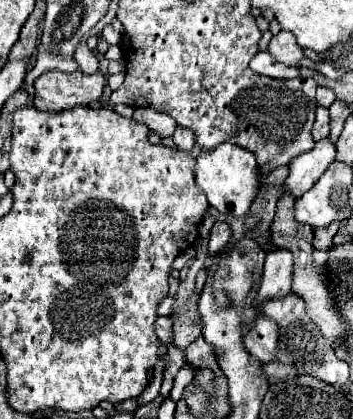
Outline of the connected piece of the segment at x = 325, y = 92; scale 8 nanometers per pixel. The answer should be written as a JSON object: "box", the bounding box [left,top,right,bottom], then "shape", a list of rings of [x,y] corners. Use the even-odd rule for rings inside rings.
{"box":[316,87,334,107],"shape":[[[318,87],[318,93],[316,93],[316,103],[320,105],[320,107],[330,107],[332,103],[334,103],[334,91],[330,91],[330,89],[326,89],[326,87]]]}

